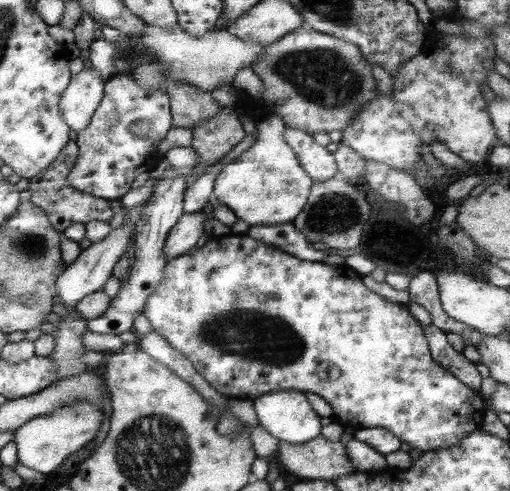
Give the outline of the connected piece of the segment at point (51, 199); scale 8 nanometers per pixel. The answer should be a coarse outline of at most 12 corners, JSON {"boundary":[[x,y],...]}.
{"boundary":[[70,144],[31,179],[30,201],[63,233],[114,217],[110,200],[72,189],[80,148]]}

